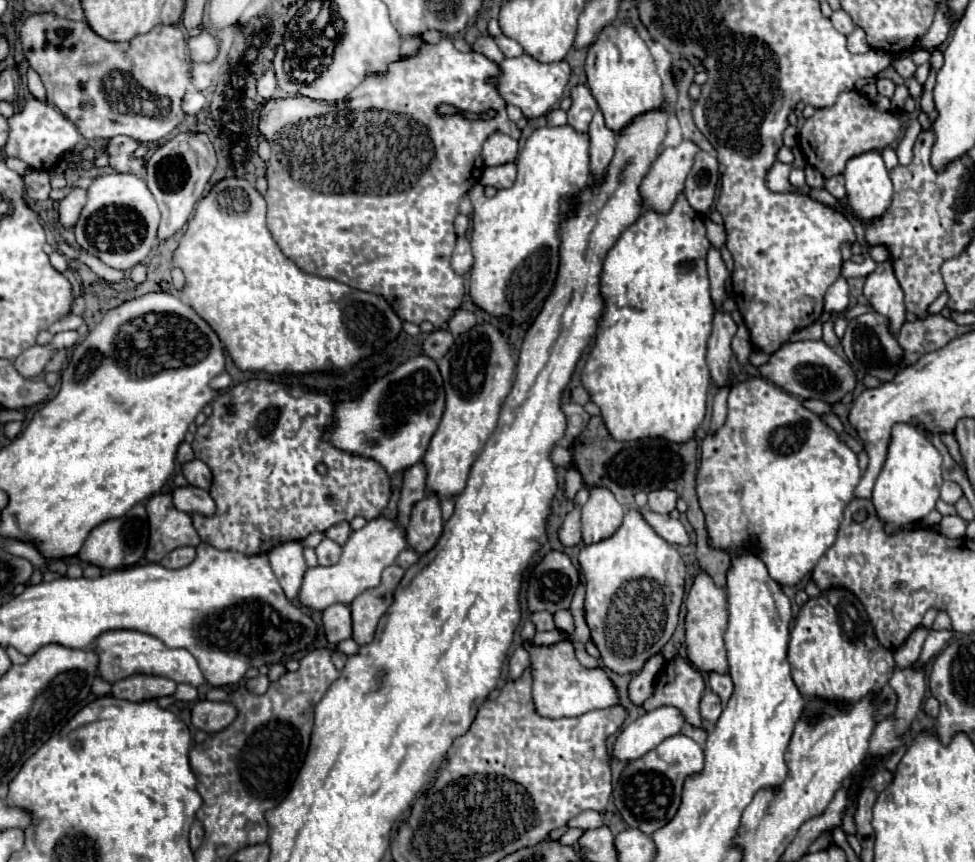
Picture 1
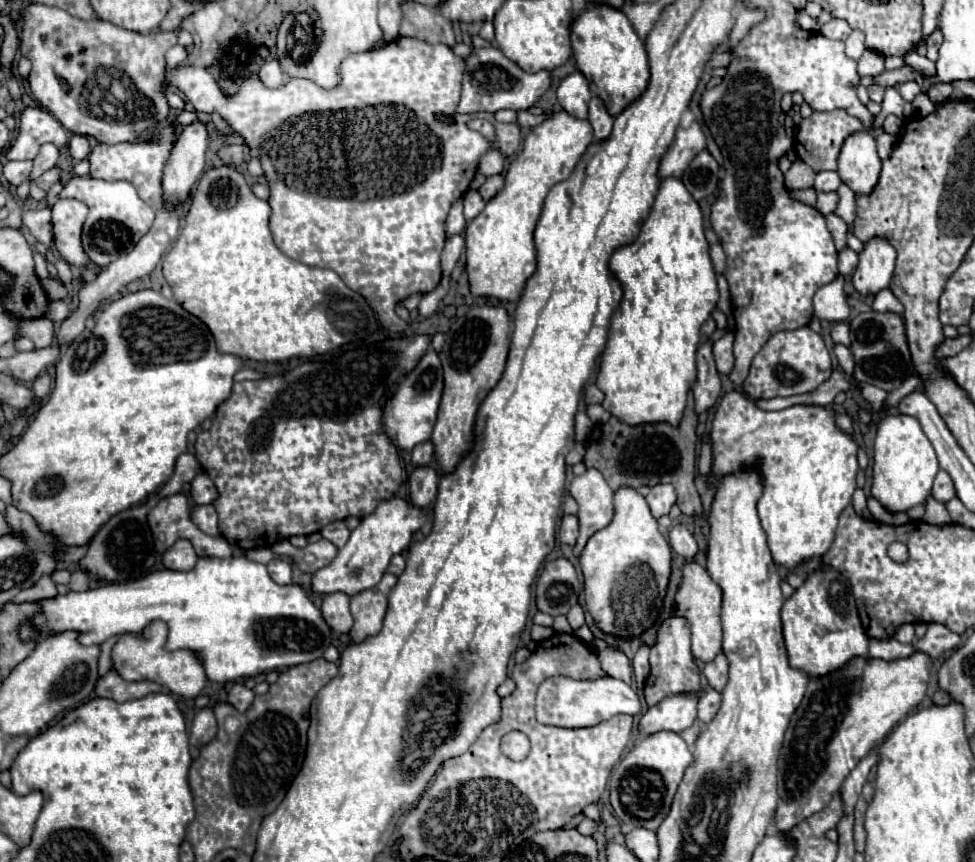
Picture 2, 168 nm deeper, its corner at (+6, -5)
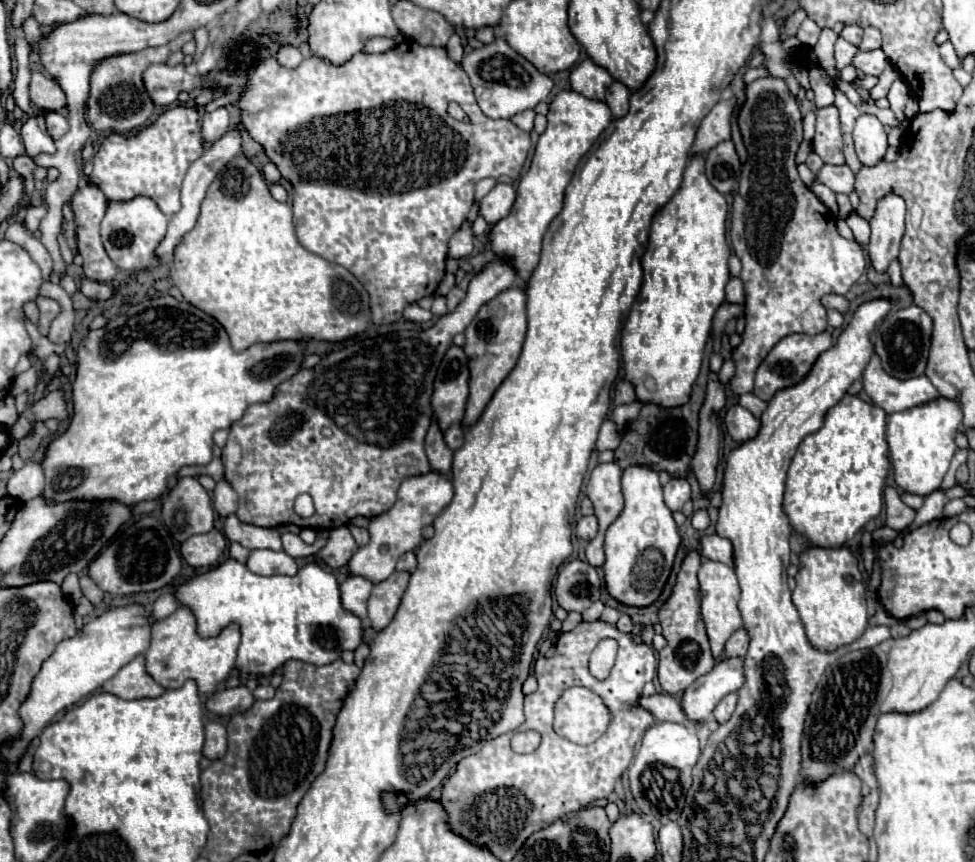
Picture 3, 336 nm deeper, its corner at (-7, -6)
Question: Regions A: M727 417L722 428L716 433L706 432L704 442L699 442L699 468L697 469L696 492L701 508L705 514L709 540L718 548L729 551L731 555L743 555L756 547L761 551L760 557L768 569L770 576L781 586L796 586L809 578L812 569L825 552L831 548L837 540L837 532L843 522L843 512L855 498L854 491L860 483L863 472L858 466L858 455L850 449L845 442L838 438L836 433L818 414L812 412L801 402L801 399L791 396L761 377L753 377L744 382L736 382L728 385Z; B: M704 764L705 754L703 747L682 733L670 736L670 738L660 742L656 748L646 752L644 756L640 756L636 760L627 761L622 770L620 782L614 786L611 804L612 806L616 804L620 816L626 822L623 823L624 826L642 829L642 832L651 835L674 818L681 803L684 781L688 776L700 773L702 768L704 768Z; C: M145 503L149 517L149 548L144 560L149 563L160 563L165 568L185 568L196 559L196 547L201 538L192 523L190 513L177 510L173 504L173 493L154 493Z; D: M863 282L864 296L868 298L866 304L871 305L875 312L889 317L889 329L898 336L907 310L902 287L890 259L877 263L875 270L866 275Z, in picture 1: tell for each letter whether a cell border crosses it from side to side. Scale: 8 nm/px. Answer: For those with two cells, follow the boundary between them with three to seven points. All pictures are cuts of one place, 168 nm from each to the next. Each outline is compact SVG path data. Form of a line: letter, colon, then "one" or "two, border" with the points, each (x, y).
A: one
B: one
C: two, border (195, 547), (193, 545), (175, 547), (160, 562)
D: one

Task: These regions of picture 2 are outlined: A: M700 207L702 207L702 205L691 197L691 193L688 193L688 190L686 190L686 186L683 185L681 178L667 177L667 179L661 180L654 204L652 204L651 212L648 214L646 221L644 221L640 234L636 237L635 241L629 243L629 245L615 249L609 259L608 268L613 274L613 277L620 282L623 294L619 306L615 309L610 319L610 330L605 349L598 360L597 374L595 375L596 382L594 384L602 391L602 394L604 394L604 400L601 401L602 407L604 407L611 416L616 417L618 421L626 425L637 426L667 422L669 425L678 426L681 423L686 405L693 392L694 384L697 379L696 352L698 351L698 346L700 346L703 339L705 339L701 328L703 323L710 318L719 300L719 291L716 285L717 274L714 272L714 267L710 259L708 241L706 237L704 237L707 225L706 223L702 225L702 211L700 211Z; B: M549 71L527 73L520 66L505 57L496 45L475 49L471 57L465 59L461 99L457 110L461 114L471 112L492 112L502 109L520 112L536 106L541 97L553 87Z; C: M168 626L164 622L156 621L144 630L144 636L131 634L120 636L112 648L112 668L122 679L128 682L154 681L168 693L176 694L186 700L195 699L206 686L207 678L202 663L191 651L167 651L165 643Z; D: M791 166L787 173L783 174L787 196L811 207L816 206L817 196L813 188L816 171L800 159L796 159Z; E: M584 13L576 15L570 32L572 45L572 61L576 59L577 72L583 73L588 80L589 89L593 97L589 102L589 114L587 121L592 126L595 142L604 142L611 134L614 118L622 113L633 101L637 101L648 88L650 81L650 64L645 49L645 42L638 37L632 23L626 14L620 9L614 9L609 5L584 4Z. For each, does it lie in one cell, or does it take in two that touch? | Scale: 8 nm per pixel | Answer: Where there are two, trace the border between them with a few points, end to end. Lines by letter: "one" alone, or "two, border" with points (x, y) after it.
A: one
B: one
C: one
D: two, border (785, 188), (799, 188), (812, 188)
E: two, border (593, 96), (596, 96), (603, 103), (603, 106), (613, 118)

